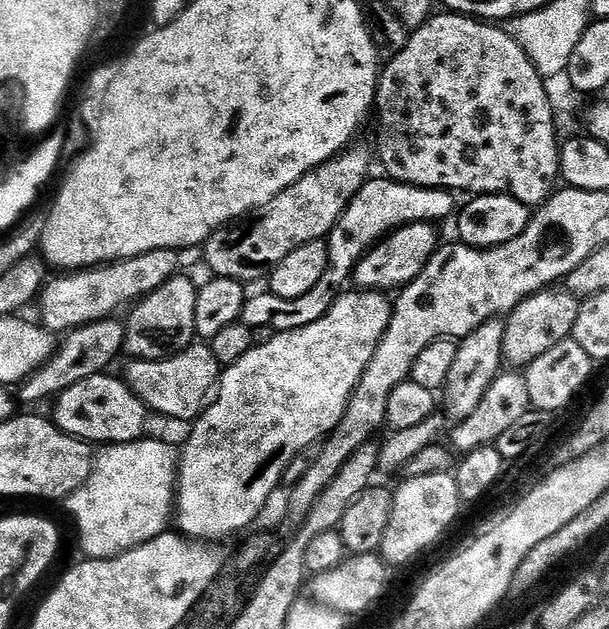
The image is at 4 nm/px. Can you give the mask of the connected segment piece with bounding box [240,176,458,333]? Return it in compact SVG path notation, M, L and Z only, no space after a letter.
M386 176L381 177L371 177L363 184L328 233L327 268L314 289L296 299L278 298L271 292L254 297L251 295L244 303L241 323L250 329L270 325L275 333L310 326L311 322L321 320L329 312L330 306L343 293L344 284L347 280L349 283L355 273L356 264L373 245L407 224L438 224L438 221L449 215L450 218L457 209L455 195L449 189L416 187L413 184L398 183Z

